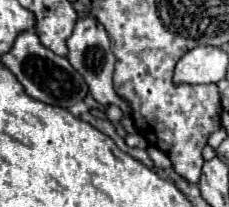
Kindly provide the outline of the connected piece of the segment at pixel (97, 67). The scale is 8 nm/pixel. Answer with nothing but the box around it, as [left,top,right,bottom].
[68,16,128,114]

